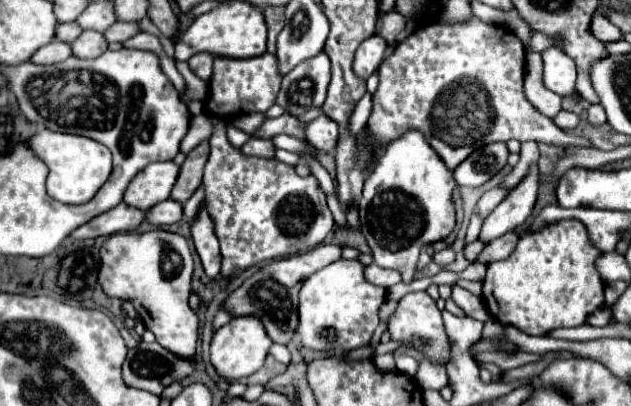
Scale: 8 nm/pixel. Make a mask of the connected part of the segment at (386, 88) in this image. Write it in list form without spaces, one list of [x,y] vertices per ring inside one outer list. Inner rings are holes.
[[[471,18],[467,24],[443,26],[439,20],[429,28],[417,28],[407,40],[395,46],[395,52],[383,60],[379,66],[379,88],[373,94],[373,110],[369,116],[371,144],[389,144],[399,138],[399,134],[409,128],[423,130],[427,142],[435,152],[447,162],[447,168],[455,168],[463,158],[487,142],[507,142],[511,138],[525,142],[547,142],[559,148],[565,146],[591,146],[587,140],[563,132],[553,124],[551,118],[537,112],[523,94],[523,74],[525,74],[525,52],[521,40],[507,28],[495,28],[479,18]]]

